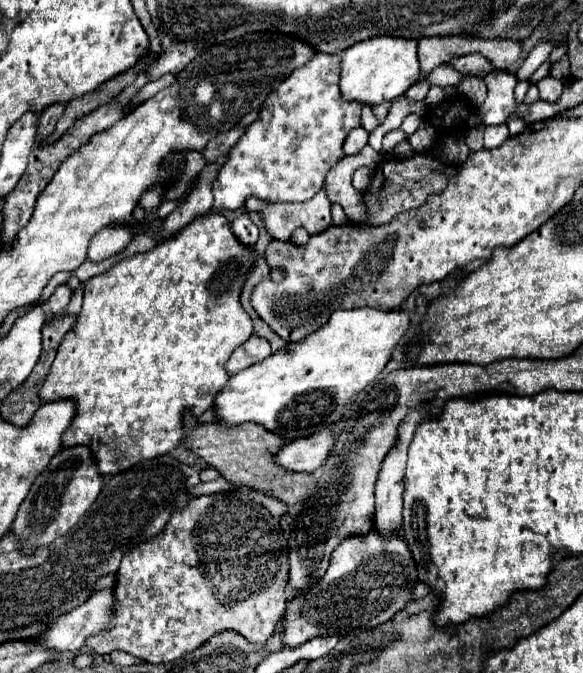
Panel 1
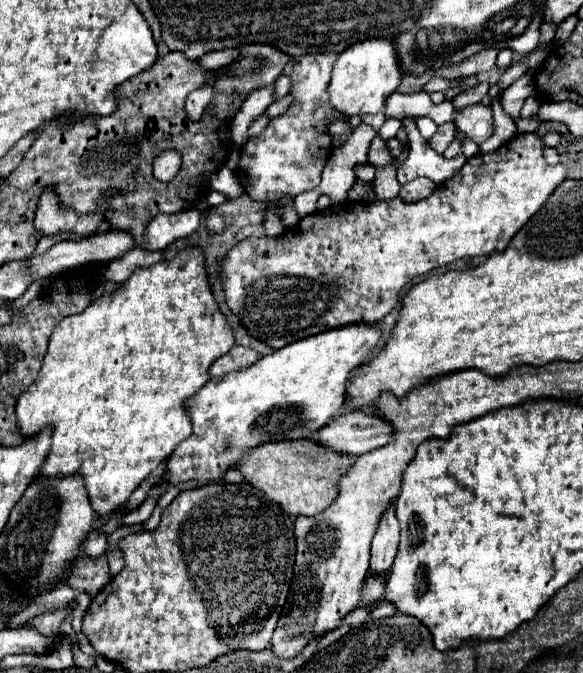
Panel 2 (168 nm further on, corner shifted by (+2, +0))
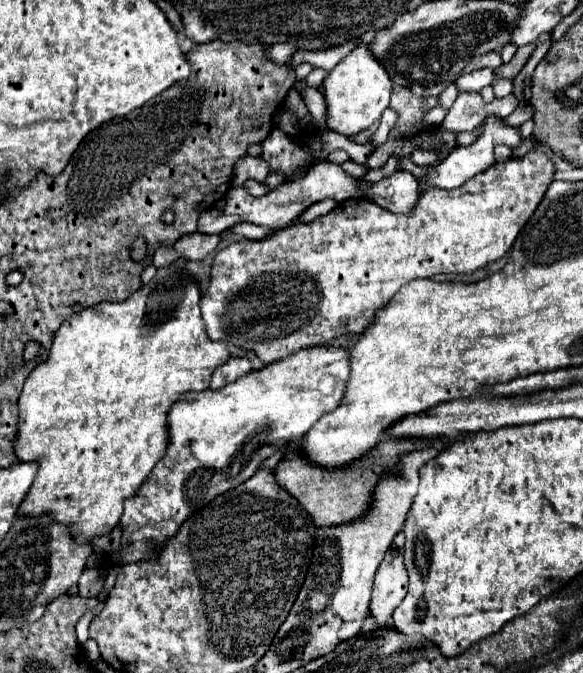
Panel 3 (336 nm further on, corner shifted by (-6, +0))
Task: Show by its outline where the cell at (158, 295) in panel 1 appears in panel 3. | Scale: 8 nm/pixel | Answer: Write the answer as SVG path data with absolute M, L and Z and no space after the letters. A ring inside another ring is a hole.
M165 266L159 268L155 278L145 284L141 290L137 290L133 296L129 296L129 300L125 302L99 302L91 308L85 308L79 314L69 316L61 328L55 334L51 352L47 356L45 362L41 362L37 368L33 368L33 372L29 374L29 378L25 380L23 392L19 396L19 426L17 426L17 436L13 442L15 448L15 456L19 462L37 462L39 470L37 476L25 496L25 500L21 502L21 508L17 512L17 516L41 516L41 514L51 514L53 518L57 518L61 524L65 524L71 530L73 540L77 538L77 544L83 542L91 542L99 536L109 534L117 524L119 518L123 514L123 500L131 498L139 486L143 484L143 480L149 476L149 472L153 470L153 466L165 456L165 444L167 444L167 412L169 406L173 406L181 394L185 392L201 392L209 388L211 382L211 374L217 366L223 366L229 360L229 352L227 346L223 342L213 342L209 340L207 332L205 332L205 324L201 318L201 310L199 310L199 288L195 282L191 282L189 278L181 278L181 270L173 268L173 266Z

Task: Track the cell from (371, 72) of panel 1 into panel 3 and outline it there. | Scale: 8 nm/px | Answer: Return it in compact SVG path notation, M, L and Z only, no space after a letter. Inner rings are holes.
M359 44L323 80L323 96L327 102L327 128L343 136L355 136L367 130L373 122L381 118L383 110L389 106L391 88L393 82L389 80L385 68L371 56L367 44Z

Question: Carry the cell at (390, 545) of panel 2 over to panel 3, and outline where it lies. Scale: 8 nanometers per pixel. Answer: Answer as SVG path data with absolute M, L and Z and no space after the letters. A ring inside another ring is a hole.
M399 532L391 544L391 552L397 556L385 556L373 584L373 598L369 604L371 616L379 624L379 628L387 628L393 610L401 600L405 598L407 592L407 570L403 564L403 546L405 546L405 536Z

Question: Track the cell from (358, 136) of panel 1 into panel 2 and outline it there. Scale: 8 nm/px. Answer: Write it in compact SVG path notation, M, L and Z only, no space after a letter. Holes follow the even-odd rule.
M335 122L335 124L331 124L329 130L331 130L333 138L341 138L343 142L347 142L351 138L351 134L353 134L353 128L347 122Z

